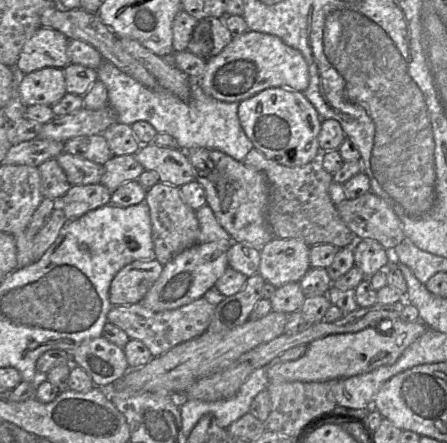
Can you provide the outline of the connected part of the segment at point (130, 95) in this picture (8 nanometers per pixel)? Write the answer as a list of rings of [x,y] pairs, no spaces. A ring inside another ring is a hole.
[[[103,60],[97,68],[98,80],[102,81],[108,91],[108,105],[115,111],[117,122],[132,125],[137,121],[151,124],[157,133],[166,133],[174,137],[179,149],[187,151],[192,148],[207,148],[221,151],[237,161],[243,161],[248,152],[254,148],[245,134],[238,117],[239,102],[225,102],[206,94],[196,79],[191,78],[191,98],[183,101],[169,90],[152,90],[136,79],[121,71],[112,62]]]

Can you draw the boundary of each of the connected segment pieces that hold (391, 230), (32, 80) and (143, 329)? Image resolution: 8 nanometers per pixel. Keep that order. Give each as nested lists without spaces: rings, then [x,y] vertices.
[[[371,191],[356,198],[346,198],[336,208],[358,239],[376,240],[392,252],[405,239],[397,214],[387,201]]]
[[[47,67],[20,75],[17,90],[25,106],[51,107],[67,93],[63,69]]]
[[[204,297],[181,307],[153,311],[142,303],[113,306],[107,314],[107,321],[127,333],[130,339],[142,341],[153,357],[160,356],[176,345],[196,338],[206,332],[214,314],[215,306]]]

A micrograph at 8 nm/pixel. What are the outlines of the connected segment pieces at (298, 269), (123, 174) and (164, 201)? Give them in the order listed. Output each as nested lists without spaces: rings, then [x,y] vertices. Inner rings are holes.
[[[273,238],[260,249],[258,273],[275,288],[299,283],[310,267],[310,246],[302,240]]]
[[[119,155],[110,158],[104,165],[101,184],[110,191],[122,184],[138,180],[145,168],[138,162],[135,155]]]
[[[157,182],[147,189],[145,203],[149,207],[155,259],[162,265],[172,260],[185,249],[198,243],[199,223],[196,210],[183,199],[177,186]]]

